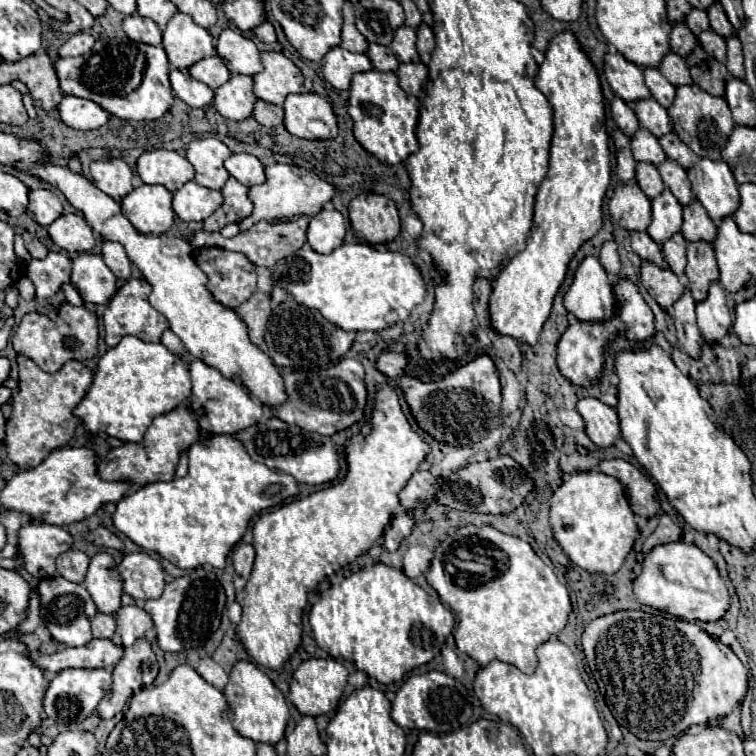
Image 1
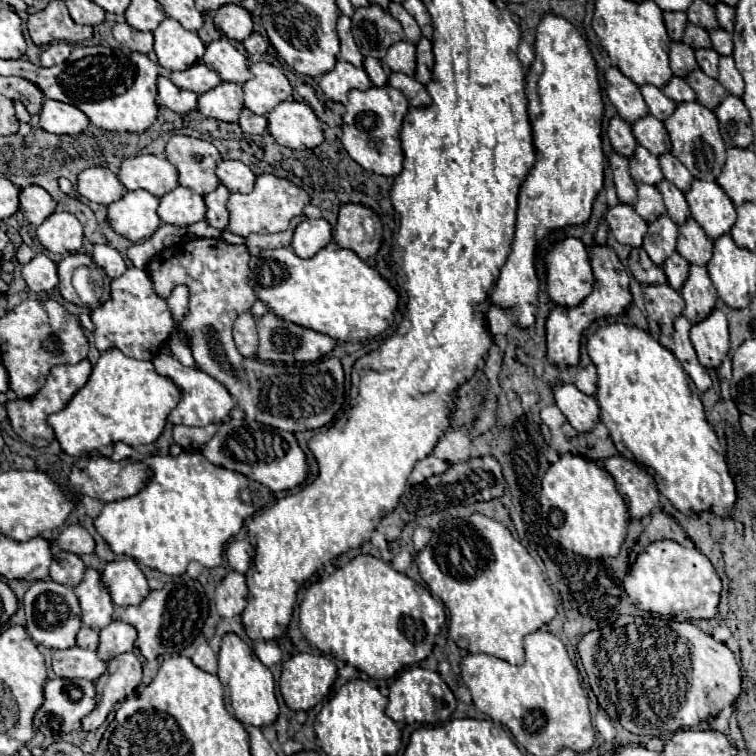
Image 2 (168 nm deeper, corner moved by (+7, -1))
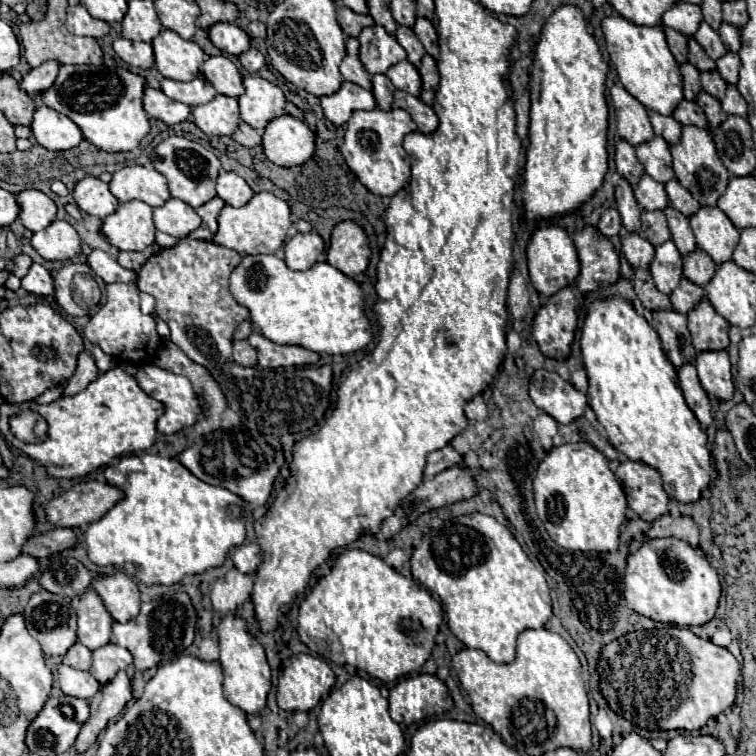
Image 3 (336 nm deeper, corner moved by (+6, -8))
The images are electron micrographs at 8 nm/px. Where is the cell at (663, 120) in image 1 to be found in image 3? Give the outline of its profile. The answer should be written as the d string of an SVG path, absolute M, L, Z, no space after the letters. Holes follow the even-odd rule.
M656 136L650 142L638 146L636 156L638 156L640 164L644 166L644 172L648 176L652 176L656 182L666 184L666 182L670 182L674 178L670 144L664 138Z

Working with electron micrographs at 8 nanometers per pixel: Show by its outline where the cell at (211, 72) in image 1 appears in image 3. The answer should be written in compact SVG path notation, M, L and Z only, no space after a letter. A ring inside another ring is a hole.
M202 76L190 80L190 82L176 82L176 80L162 80L162 92L182 104L188 106L200 106L210 102L216 96L216 90L206 82Z

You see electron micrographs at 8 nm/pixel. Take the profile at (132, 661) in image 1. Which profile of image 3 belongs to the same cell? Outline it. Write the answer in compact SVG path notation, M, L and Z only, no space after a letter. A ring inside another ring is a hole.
M120 670L100 692L90 700L90 718L84 722L74 748L78 752L86 752L98 738L98 734L106 728L108 720L118 716L126 702L132 698L130 692L130 678L124 670Z

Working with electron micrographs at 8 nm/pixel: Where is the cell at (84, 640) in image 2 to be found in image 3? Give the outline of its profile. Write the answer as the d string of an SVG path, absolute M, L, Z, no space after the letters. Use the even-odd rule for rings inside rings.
M76 642L64 656L62 664L66 666L72 666L72 668L78 668L78 670L88 670L90 668L90 662L92 662L92 652L82 646L80 642Z

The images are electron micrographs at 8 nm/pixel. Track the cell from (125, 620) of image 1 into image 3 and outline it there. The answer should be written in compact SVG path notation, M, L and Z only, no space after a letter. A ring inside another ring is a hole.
M106 644L98 650L94 650L90 674L100 684L106 684L116 676L116 672L124 670L128 664L132 664L128 650L122 650L120 646L114 646L114 644Z

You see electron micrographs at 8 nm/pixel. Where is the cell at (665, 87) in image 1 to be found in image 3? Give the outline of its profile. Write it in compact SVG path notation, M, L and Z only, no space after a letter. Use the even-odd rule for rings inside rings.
M650 112L650 122L654 126L656 136L662 136L668 144L678 144L682 136L682 126L672 116L662 116L658 112Z

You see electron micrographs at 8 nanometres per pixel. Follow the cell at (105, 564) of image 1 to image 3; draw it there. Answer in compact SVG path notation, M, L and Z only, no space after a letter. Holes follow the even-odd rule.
M90 588L88 592L76 596L72 600L72 606L78 614L78 642L90 650L106 646L110 642L112 618L102 606L98 594L94 594L94 590Z

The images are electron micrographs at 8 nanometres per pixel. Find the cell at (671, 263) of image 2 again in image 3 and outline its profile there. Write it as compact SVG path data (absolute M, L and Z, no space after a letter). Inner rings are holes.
M682 278L678 290L674 290L674 294L670 296L674 310L680 314L688 314L692 308L698 306L702 298L704 298L704 288L692 284L688 278Z

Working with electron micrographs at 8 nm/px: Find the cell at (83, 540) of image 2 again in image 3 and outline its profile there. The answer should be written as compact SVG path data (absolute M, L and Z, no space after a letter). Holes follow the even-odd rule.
M54 528L42 534L30 536L22 546L22 554L28 554L32 558L42 558L54 552L62 552L74 544L76 544L76 536L70 528Z

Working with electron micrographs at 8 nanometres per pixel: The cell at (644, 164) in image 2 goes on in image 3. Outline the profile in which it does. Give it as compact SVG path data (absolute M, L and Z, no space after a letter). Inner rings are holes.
M644 174L638 182L638 186L634 188L634 196L636 202L644 208L644 210L666 210L668 206L668 198L666 198L666 190L664 184L654 182L648 174Z

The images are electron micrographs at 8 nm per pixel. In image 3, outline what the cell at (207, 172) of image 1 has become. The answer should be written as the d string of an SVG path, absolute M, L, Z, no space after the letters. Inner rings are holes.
M168 136L154 148L150 160L154 168L168 180L168 190L172 198L182 200L192 208L200 208L202 204L206 204L216 196L214 186L220 172L220 160L214 152L204 148L200 142L186 140L184 136Z

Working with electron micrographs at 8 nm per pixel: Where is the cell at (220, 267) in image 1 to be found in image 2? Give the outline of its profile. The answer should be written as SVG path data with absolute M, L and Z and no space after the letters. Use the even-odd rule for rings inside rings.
M223 239L181 241L157 253L147 265L147 273L153 279L157 295L163 299L177 283L189 287L189 315L181 327L193 339L191 353L195 363L225 385L249 419L297 433L319 429L331 423L341 411L345 401L345 373L337 357L325 357L319 363L283 365L253 361L237 351L231 335L233 321L257 301L255 291L249 287L251 269L245 245L229 245Z

